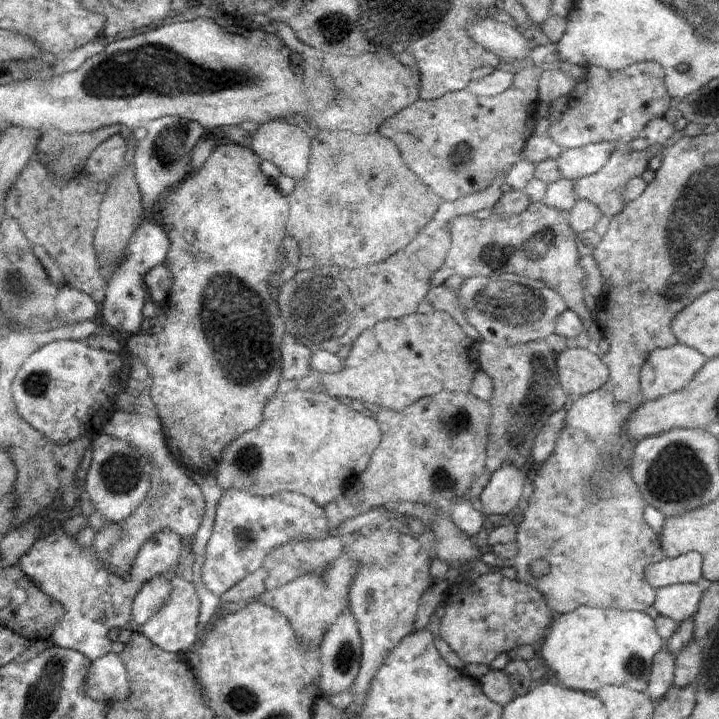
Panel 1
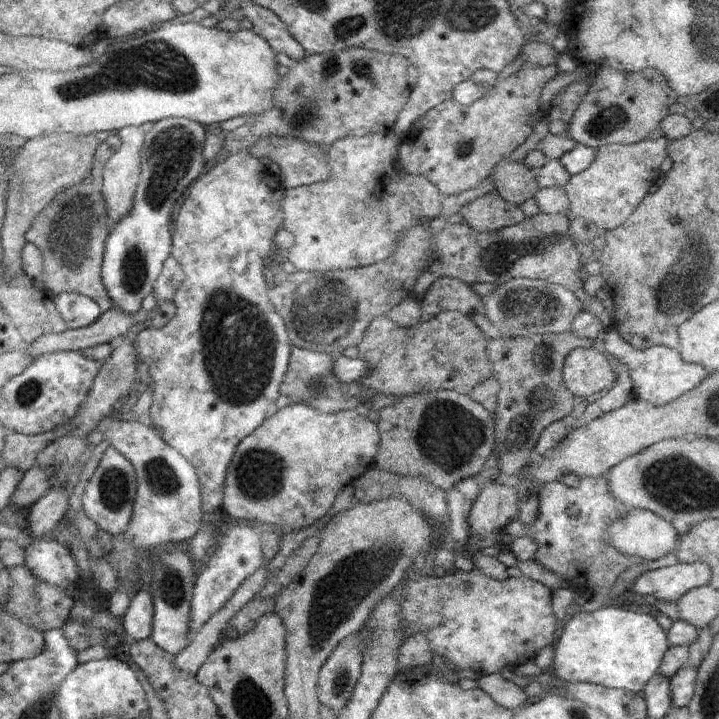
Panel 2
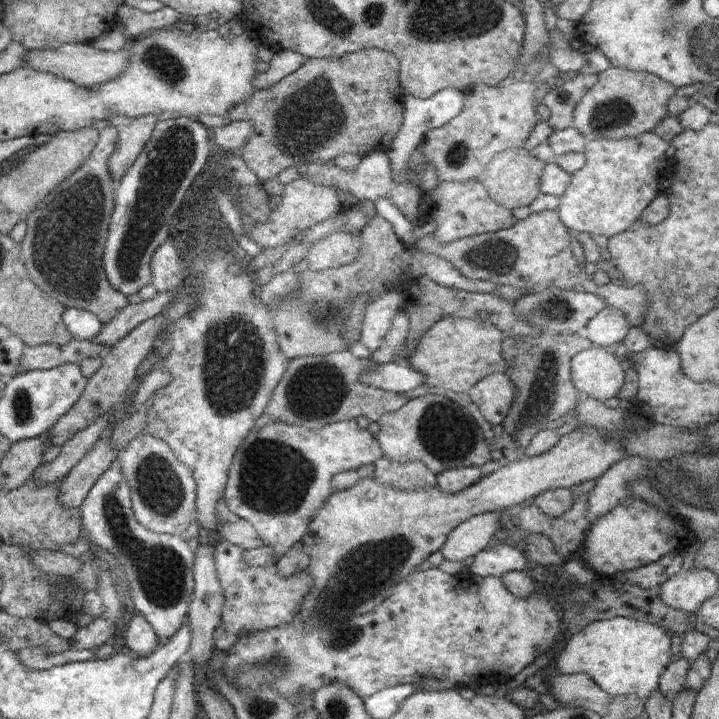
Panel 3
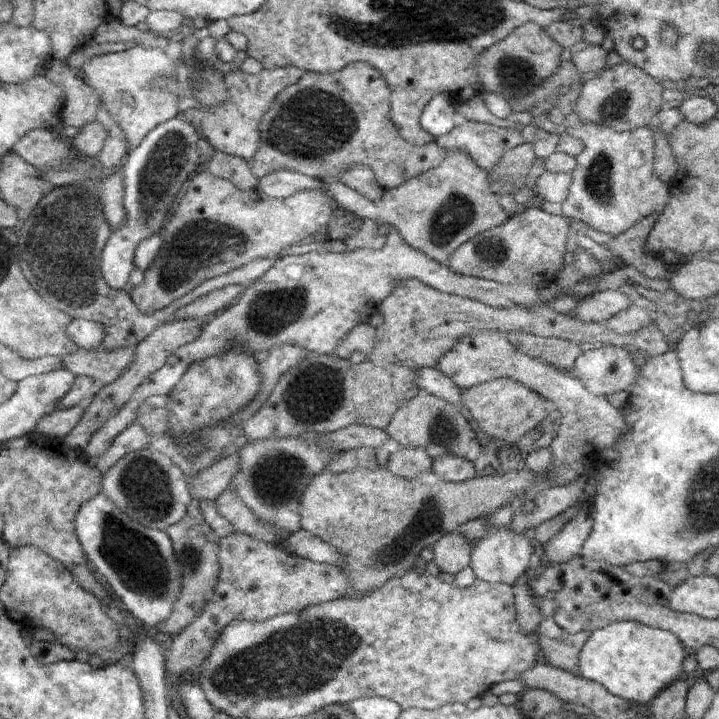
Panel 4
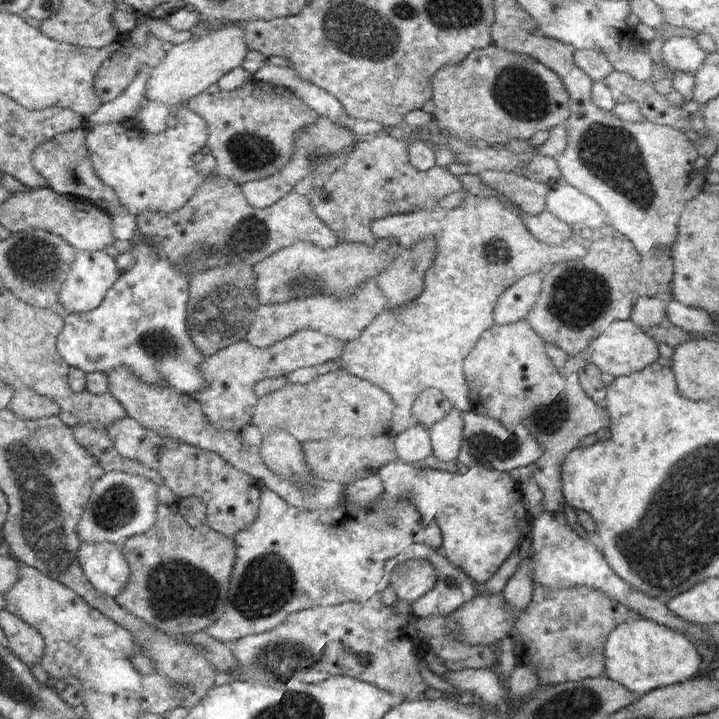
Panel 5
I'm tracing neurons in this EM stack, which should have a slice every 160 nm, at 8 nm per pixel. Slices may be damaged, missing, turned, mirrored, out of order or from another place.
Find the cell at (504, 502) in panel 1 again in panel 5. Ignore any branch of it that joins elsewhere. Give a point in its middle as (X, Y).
(413, 580)

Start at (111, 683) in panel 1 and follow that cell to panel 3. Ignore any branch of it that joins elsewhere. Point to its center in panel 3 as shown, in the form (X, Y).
(87, 707)

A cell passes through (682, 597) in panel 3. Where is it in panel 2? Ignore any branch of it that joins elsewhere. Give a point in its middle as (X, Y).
(670, 583)

